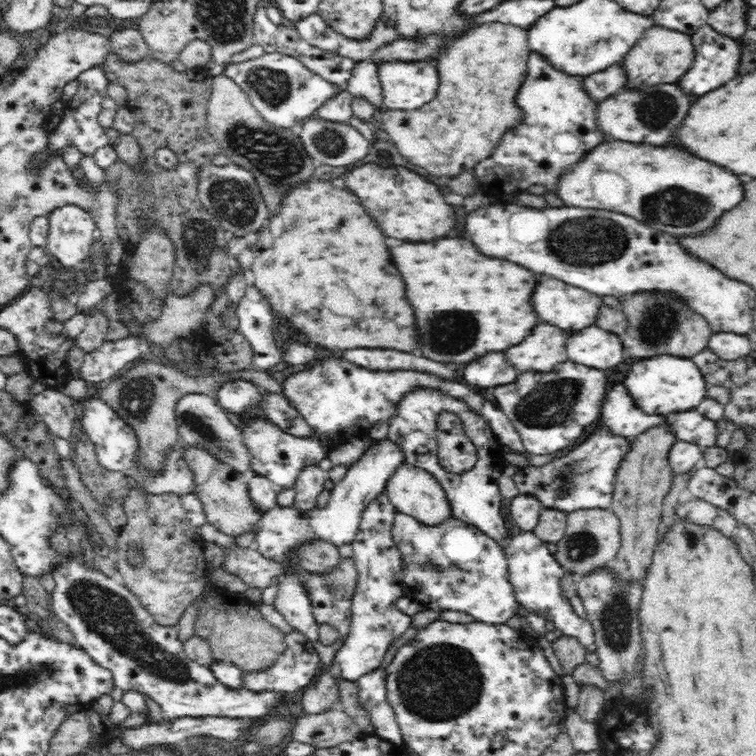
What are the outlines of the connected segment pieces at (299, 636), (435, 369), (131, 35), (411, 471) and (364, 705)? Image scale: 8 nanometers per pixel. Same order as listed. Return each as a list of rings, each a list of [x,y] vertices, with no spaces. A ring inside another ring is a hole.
[[[291,628],[290,632],[285,633],[285,643],[287,644],[286,652],[284,652],[279,660],[264,672],[248,674],[245,673],[245,681],[247,688],[257,693],[287,693],[296,692],[305,686],[312,685],[316,682],[316,678],[322,674],[322,660],[318,656],[318,652],[311,646],[309,638],[303,634],[301,630]]]
[[[359,348],[342,351],[341,358],[371,371],[415,370],[452,379],[457,366],[440,364],[398,349]]]
[[[138,30],[114,31],[108,42],[110,52],[125,64],[138,63],[148,54],[147,45]]]
[[[405,461],[398,464],[386,480],[384,493],[398,513],[412,516],[420,522],[434,525],[451,516],[450,506],[440,483],[430,473]]]
[[[378,669],[359,677],[356,682],[356,700],[362,710],[368,712],[374,728],[371,735],[386,742],[402,746],[403,738],[396,717],[386,702],[386,672]]]

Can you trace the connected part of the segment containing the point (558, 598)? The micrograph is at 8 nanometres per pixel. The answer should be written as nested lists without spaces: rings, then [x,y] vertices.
[[[533,531],[518,534],[511,539],[505,554],[508,563],[507,576],[516,604],[522,606],[526,612],[544,616],[544,620],[552,622],[555,628],[562,630],[564,635],[579,638],[580,642],[593,652],[595,649],[592,623],[578,616],[570,601],[562,596],[560,582],[567,570],[562,563],[558,562],[556,554],[552,554],[548,544],[534,535]]]

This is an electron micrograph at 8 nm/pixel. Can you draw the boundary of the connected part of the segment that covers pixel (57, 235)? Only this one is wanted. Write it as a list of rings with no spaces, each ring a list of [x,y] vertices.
[[[74,203],[54,208],[47,217],[48,250],[64,267],[72,272],[78,270],[98,235],[97,224],[88,211]]]

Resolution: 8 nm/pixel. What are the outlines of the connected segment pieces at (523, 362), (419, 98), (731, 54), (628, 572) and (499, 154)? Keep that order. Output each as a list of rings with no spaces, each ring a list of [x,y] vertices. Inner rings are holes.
[[[538,324],[532,328],[530,336],[520,342],[518,346],[512,346],[506,350],[506,362],[518,373],[528,370],[542,370],[548,372],[560,362],[566,362],[566,348],[564,348],[564,332],[550,326],[550,324]]]
[[[387,59],[386,61],[371,62],[377,69],[378,85],[382,92],[383,109],[414,110],[434,98],[438,88],[438,74],[435,61],[400,61]]]
[[[706,22],[692,36],[692,44],[694,44],[694,54],[696,54],[694,62],[688,68],[688,72],[678,78],[678,88],[686,96],[702,96],[702,94],[706,94],[710,90],[716,90],[718,86],[722,86],[724,82],[728,82],[728,80],[732,80],[736,76],[736,68],[738,68],[738,60],[740,59],[740,48],[734,39],[720,34]]]
[[[664,417],[664,420],[634,438],[622,456],[610,507],[622,523],[622,542],[617,557],[610,565],[628,581],[643,580],[646,566],[651,563],[658,543],[658,526],[662,519],[664,498],[668,496],[675,476],[670,464],[670,451],[678,440],[671,422]]]
[[[538,54],[528,58],[526,80],[514,102],[522,116],[504,130],[492,154],[480,160],[472,170],[478,190],[497,202],[501,202],[505,195],[522,193],[532,184],[545,185],[547,190],[554,192],[559,175],[606,140],[596,126],[597,104],[582,90],[581,78],[558,74],[558,70],[546,66]]]

